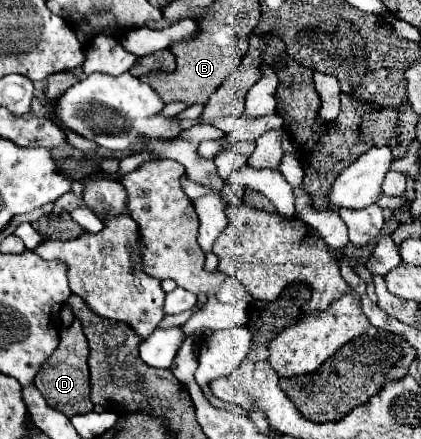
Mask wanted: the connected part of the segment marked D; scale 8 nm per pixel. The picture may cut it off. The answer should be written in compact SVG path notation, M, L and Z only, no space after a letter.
M73 319L69 327L61 327L59 345L51 357L47 357L45 365L41 365L35 375L35 387L41 391L45 401L59 409L63 415L73 417L77 413L93 411L93 403L89 399L89 367L87 367L87 339L81 329L81 321Z

